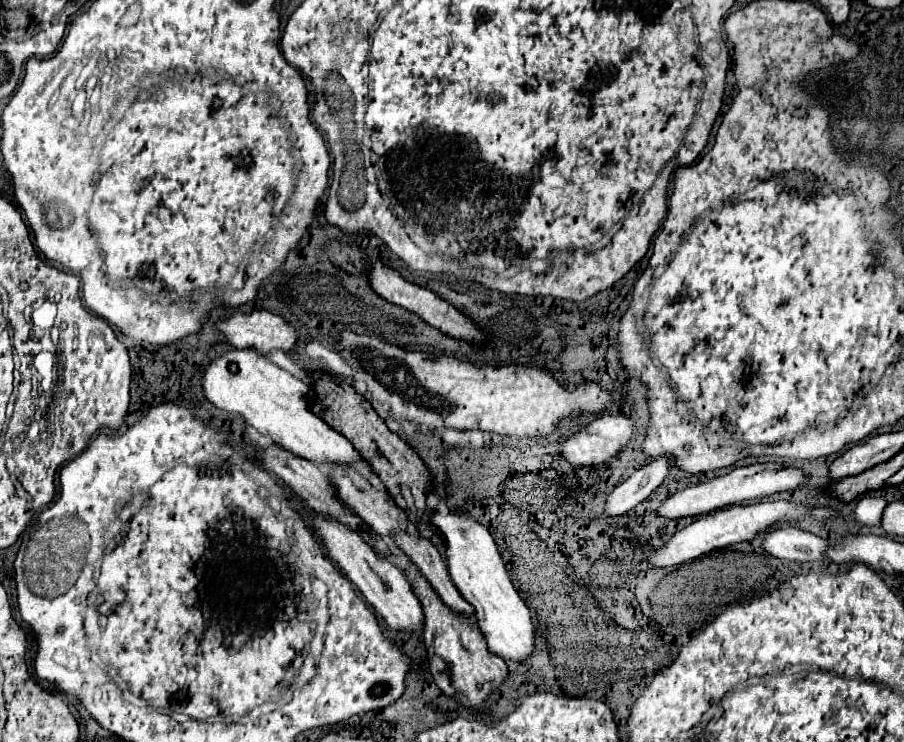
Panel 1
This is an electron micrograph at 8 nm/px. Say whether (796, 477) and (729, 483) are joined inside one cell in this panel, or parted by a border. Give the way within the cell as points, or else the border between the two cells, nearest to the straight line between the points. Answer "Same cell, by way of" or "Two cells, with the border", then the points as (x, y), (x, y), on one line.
Same cell, by way of (762, 484)

